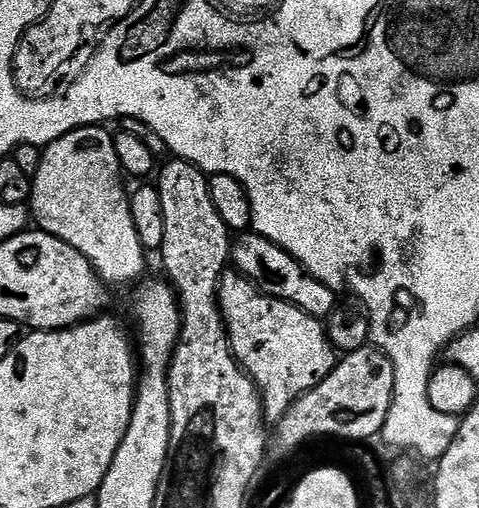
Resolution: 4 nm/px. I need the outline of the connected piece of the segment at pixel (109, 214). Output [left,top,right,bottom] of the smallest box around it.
[30,125,146,287]

